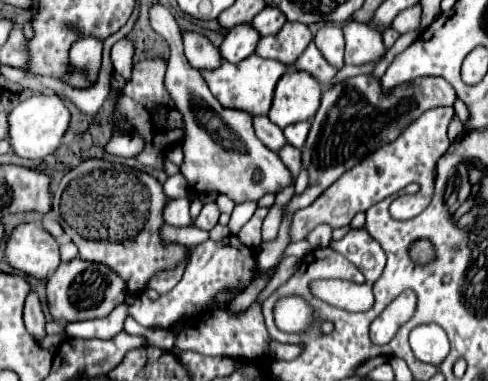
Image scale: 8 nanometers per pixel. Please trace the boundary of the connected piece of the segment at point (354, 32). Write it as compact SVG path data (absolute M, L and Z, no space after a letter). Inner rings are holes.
M348 21L342 31L346 39L346 65L362 65L366 61L378 61L384 57L386 49L382 45L382 35L372 27L358 21Z

